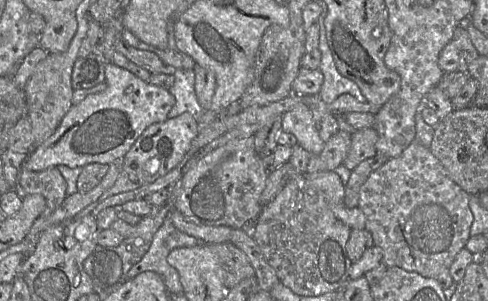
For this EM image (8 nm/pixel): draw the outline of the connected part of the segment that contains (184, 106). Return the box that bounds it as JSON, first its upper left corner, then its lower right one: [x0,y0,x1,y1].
[168,69,204,119]

